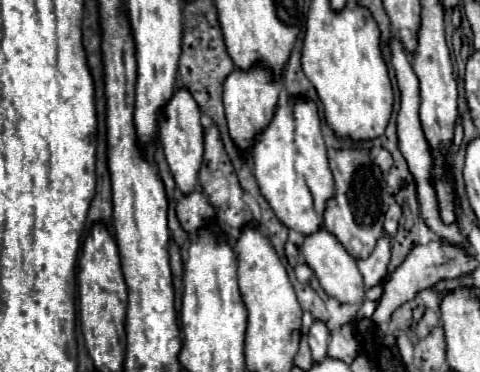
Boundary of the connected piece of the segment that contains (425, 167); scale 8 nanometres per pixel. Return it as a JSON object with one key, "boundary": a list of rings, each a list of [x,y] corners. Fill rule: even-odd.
{"boundary":[[[393,40],[391,42],[391,50],[393,50],[393,68],[397,72],[397,82],[399,82],[399,90],[401,90],[401,112],[399,112],[399,118],[397,118],[397,134],[399,134],[399,148],[401,148],[401,154],[405,156],[407,164],[409,164],[409,170],[417,182],[417,198],[419,198],[419,204],[421,204],[421,216],[425,220],[425,224],[443,240],[449,240],[451,244],[459,244],[461,242],[461,226],[459,222],[451,224],[451,226],[445,226],[439,218],[439,206],[437,206],[437,198],[435,198],[435,190],[433,190],[433,184],[431,184],[431,166],[433,166],[433,156],[431,156],[431,148],[423,136],[423,130],[421,130],[421,122],[419,122],[419,84],[417,84],[417,76],[411,68],[411,62],[407,60],[405,52],[401,50],[399,42]]]}

